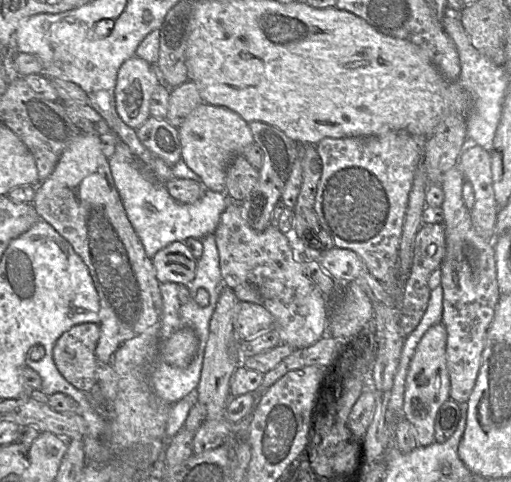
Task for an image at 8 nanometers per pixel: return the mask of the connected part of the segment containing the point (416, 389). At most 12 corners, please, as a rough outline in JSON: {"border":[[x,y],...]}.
{"border":[[431,326],[405,380],[402,416],[418,446],[450,399],[447,332]]}

